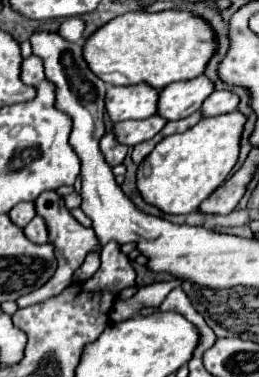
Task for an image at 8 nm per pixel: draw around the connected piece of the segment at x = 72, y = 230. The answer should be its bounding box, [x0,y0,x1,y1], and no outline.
[16,191,98,307]

